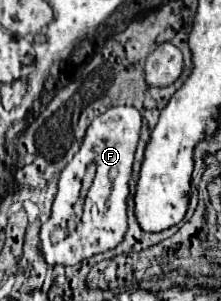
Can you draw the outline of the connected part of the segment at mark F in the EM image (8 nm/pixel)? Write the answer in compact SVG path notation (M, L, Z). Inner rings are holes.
M109 107L93 119L81 149L59 177L53 211L41 227L41 253L49 265L77 265L97 253L115 249L127 233L127 197L139 143L139 111ZM83 181L91 185L85 187Z

